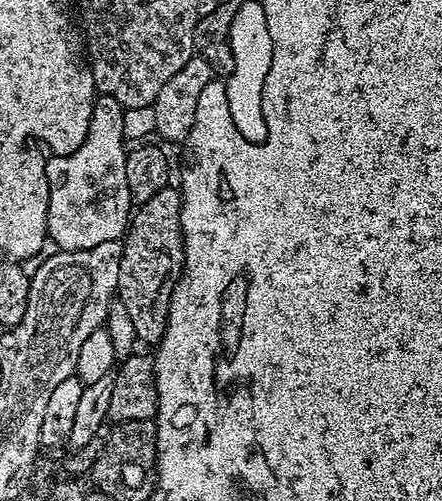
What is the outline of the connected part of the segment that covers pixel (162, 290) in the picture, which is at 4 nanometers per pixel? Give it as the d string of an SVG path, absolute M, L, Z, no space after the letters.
M173 186L162 189L152 199L140 203L132 213L123 238L121 269L116 295L129 314L138 341L156 345L167 326L167 312L174 295L175 282L184 267L183 230L180 227L183 195Z

